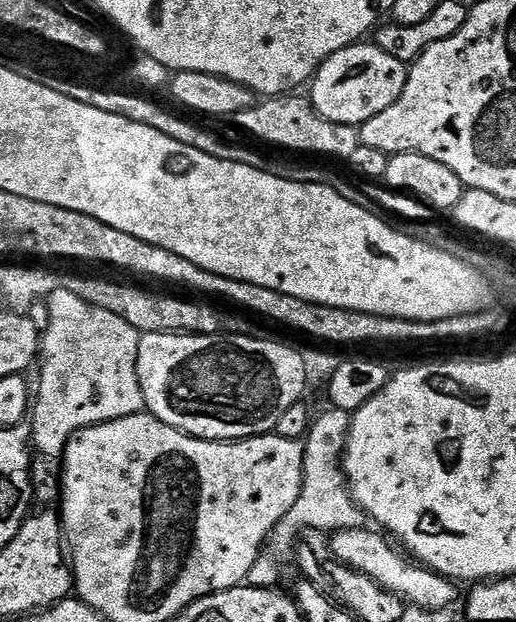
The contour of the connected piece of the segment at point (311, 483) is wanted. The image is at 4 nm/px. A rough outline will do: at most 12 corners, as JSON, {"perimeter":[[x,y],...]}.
{"perimeter":[[327,407],[304,438],[302,489],[250,576],[274,582],[301,532],[361,528],[342,455],[351,413]]}

